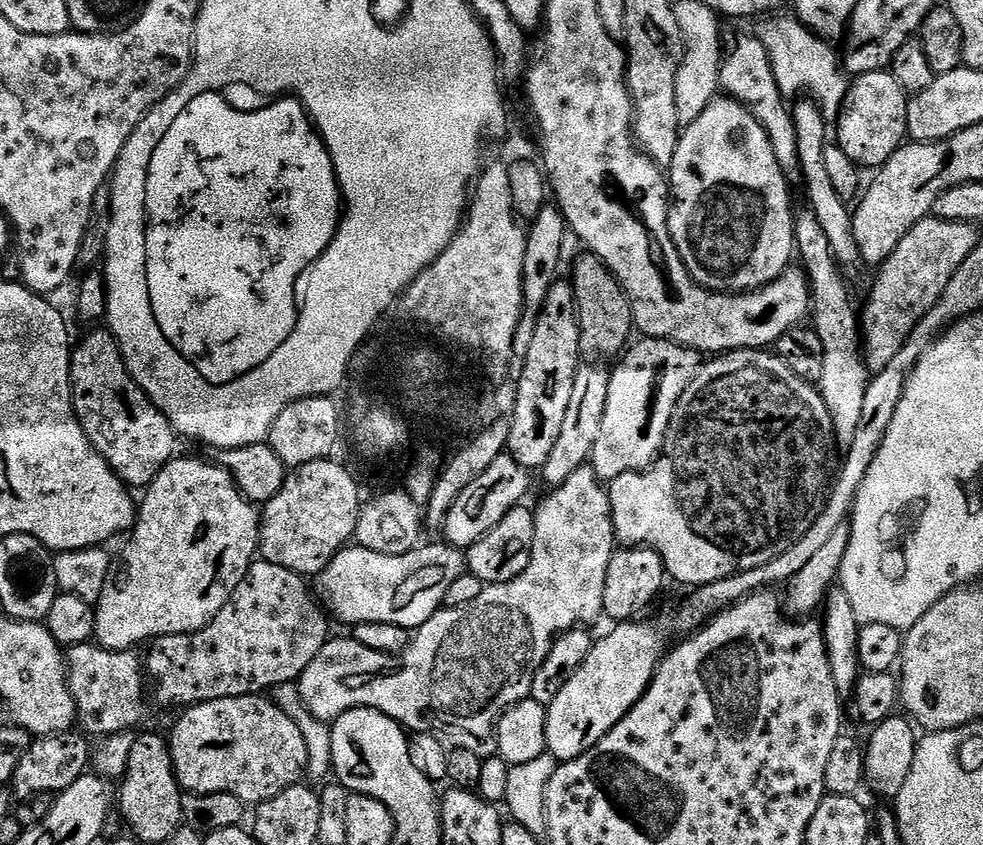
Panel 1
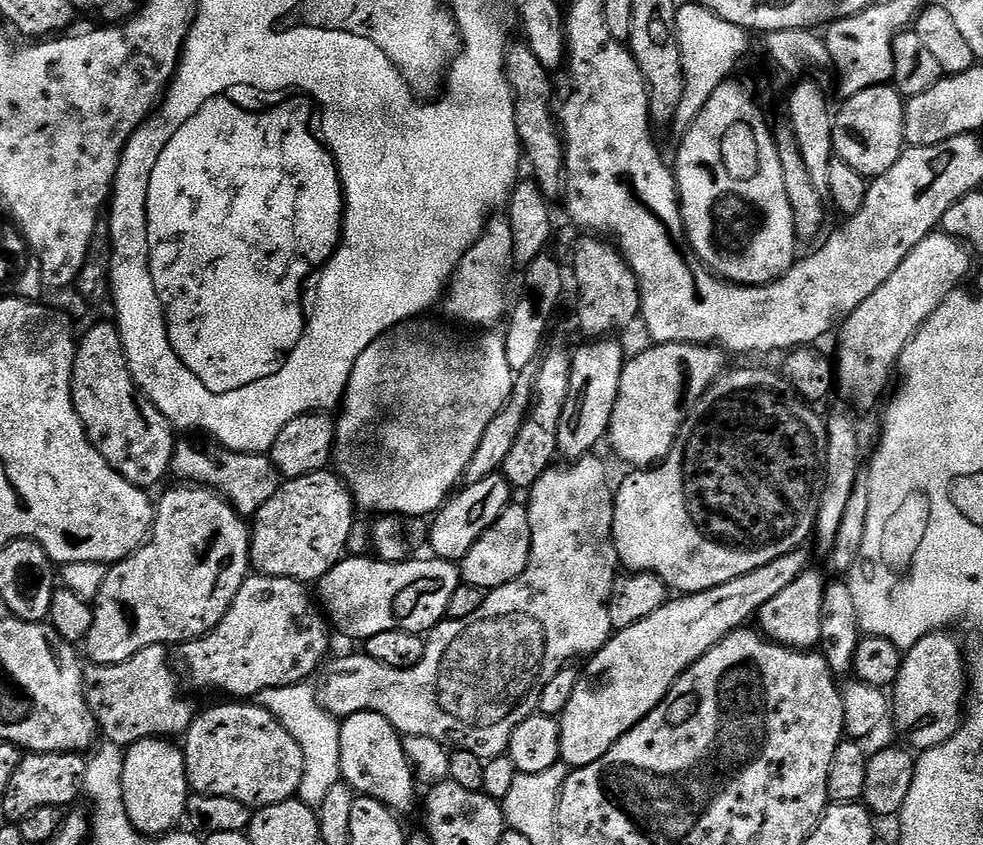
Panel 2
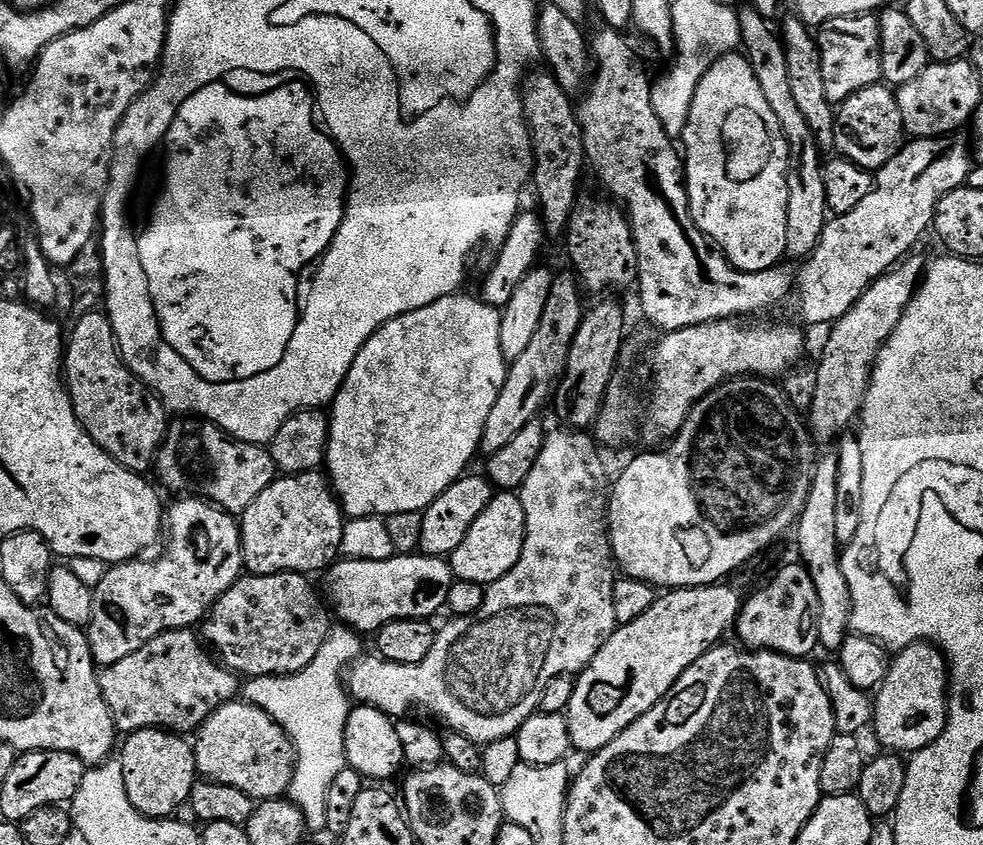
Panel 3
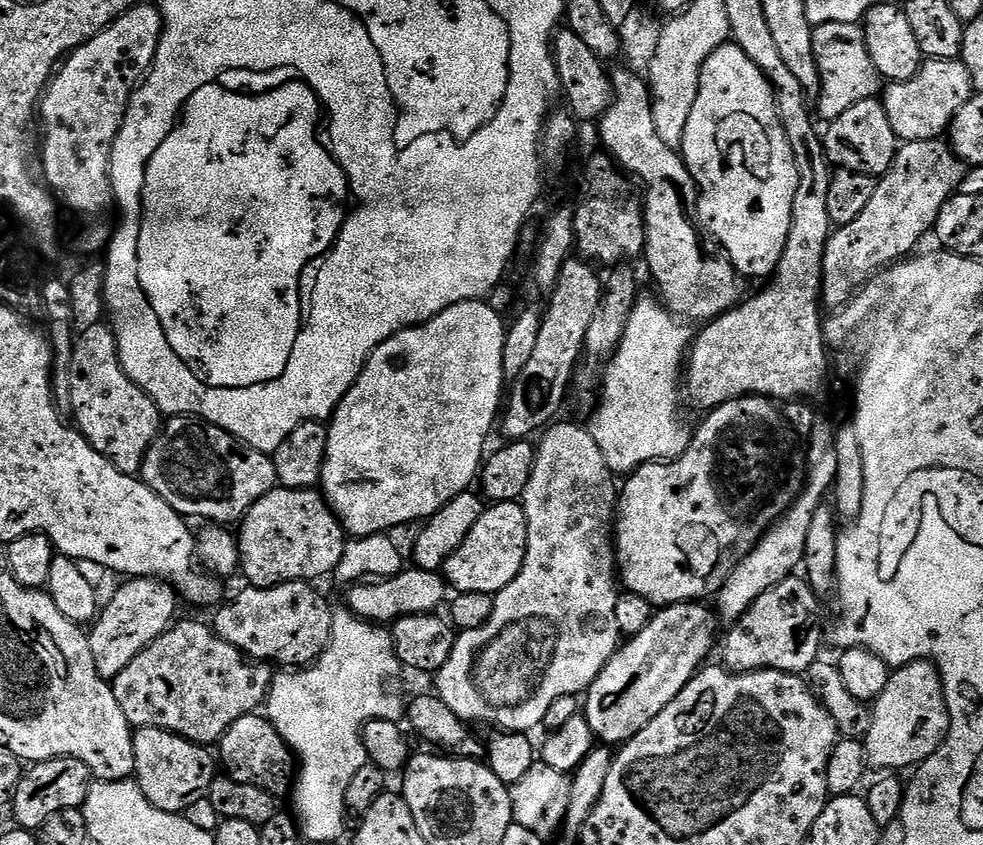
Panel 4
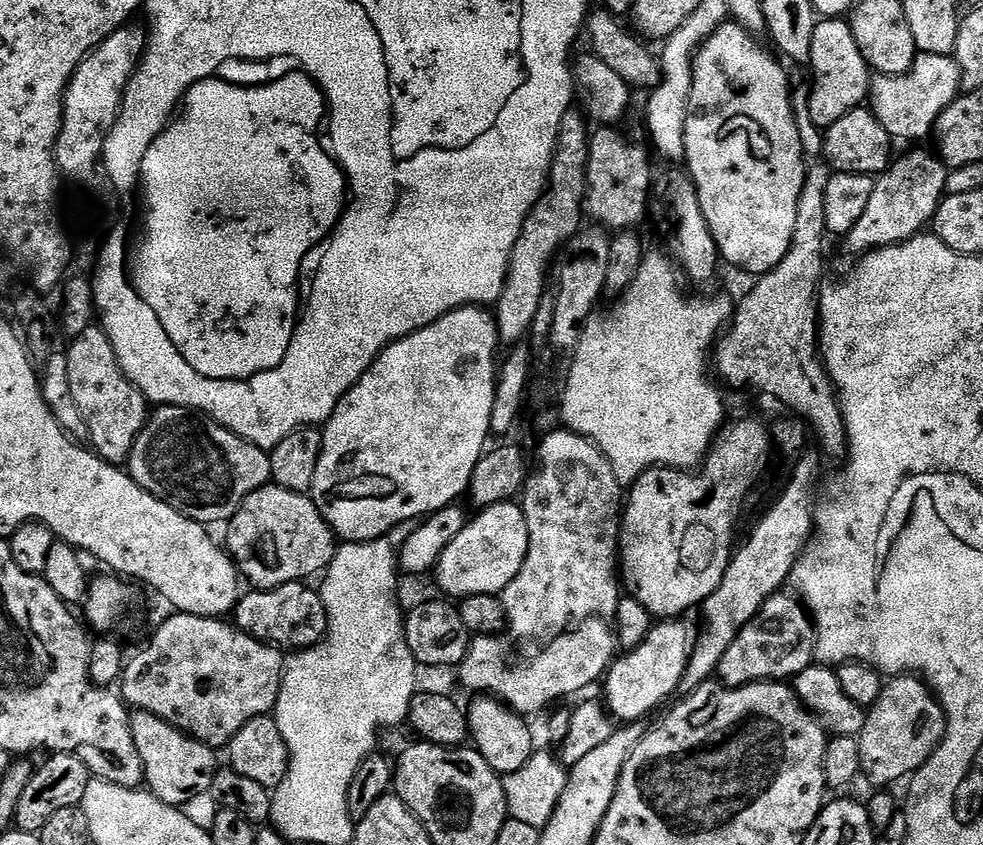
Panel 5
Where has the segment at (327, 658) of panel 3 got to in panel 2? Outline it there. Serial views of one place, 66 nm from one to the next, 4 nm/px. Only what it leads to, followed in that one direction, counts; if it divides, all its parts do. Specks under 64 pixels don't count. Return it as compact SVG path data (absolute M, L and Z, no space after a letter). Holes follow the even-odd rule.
M301 681L288 687L266 689L256 697L261 708L274 714L280 724L302 746L304 773L298 793L305 804L319 806L323 804L326 794L336 784L341 783L341 736L339 719L321 702L319 695L314 694L311 683Z

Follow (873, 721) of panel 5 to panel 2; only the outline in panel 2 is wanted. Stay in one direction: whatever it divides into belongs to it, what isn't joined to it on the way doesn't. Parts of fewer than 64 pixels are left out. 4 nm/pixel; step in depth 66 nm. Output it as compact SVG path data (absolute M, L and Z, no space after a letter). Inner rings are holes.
M951 631L932 632L929 636L923 636L912 648L907 649L896 683L890 688L891 719L894 724L896 720L897 730L908 735L907 743L916 750L933 748L946 742L959 730L962 723L962 713L966 708L966 652L961 641L959 644L948 632Z

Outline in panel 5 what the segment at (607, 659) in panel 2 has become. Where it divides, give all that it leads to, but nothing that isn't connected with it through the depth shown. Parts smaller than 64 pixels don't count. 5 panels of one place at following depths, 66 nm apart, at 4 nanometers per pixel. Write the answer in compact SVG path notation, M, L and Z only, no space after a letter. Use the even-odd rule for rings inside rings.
M688 618L657 623L646 642L625 651L624 657L621 655L603 677L602 700L607 711L620 722L643 721L647 712L654 711L675 688L679 689L683 685L686 666L696 649L697 635L697 625L692 625Z

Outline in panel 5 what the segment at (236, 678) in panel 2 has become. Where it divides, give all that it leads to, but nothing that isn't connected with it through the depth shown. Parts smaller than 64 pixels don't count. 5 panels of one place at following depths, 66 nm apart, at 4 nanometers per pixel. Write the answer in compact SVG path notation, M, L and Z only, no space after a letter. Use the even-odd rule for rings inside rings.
M304 582L278 586L267 590L252 590L241 595L235 609L235 627L281 650L303 650L319 643L327 636L326 606L315 587Z

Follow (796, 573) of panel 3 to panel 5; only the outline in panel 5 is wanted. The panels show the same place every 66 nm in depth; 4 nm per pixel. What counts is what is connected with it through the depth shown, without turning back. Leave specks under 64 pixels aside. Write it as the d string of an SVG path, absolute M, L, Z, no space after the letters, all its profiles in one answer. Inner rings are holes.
M780 590L765 600L759 614L741 630L734 642L730 642L730 650L722 654L719 683L728 688L741 688L747 684L788 682L814 663L816 629L811 615L795 595L786 593Z

